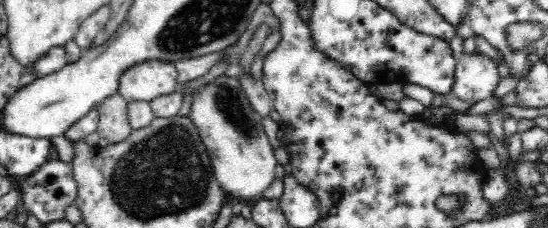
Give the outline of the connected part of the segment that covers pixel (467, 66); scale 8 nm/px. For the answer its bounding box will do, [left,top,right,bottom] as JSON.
[453,53,500,104]

